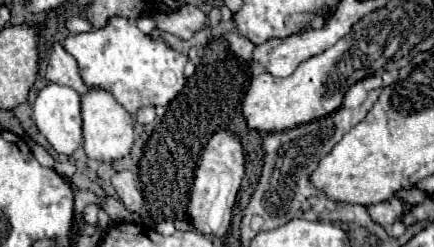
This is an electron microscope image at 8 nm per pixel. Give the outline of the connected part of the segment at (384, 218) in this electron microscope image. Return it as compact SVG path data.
M395 196L389 198L387 202L367 206L367 210L369 210L369 216L373 218L373 222L377 222L383 228L389 228L395 220L401 220L403 218L403 204Z

